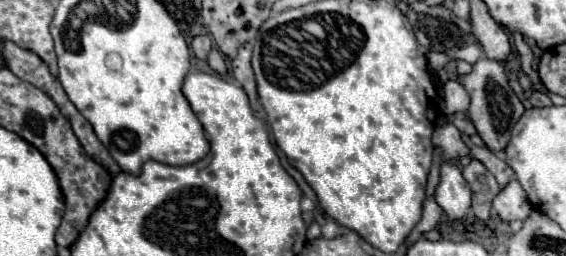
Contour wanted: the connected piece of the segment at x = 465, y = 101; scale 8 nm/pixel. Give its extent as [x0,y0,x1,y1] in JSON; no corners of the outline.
[445,80,469,116]

